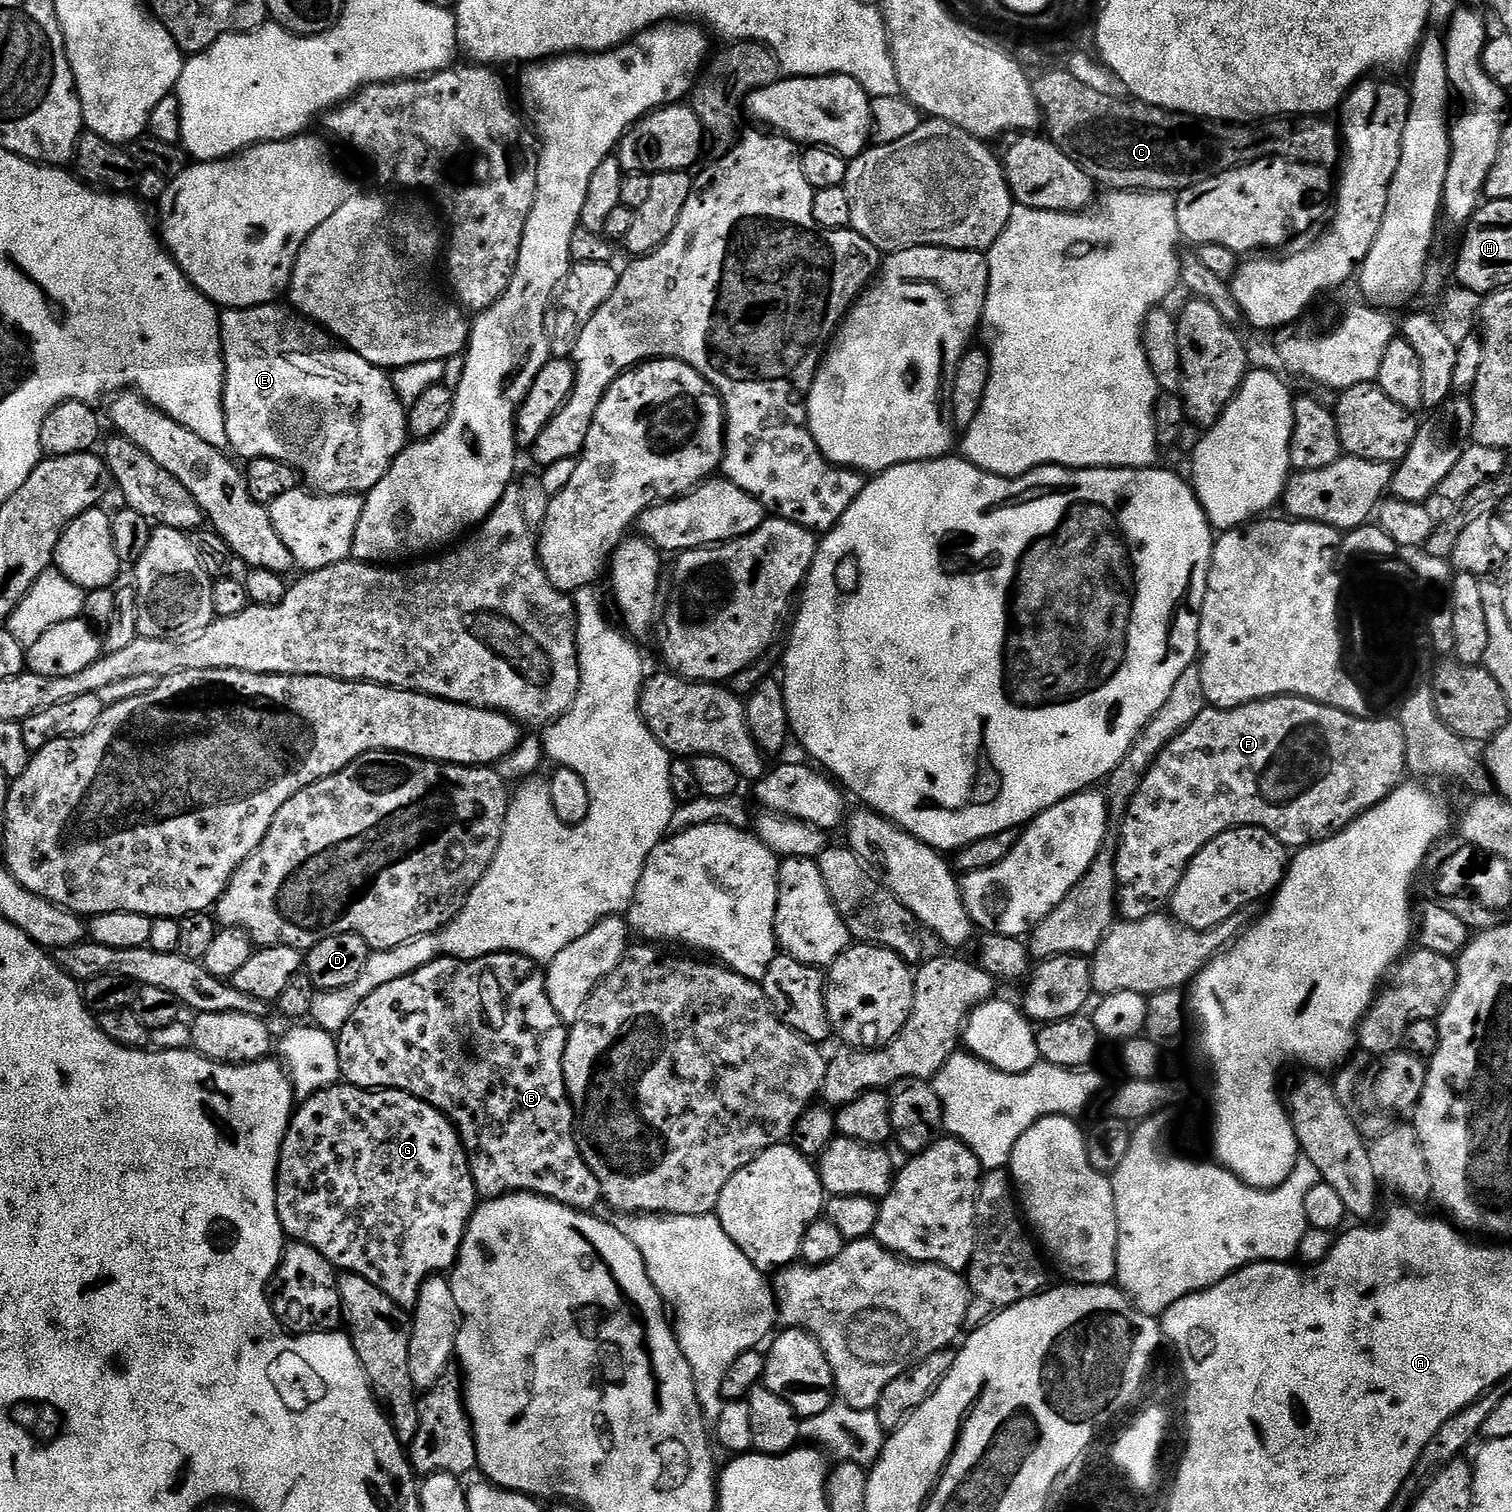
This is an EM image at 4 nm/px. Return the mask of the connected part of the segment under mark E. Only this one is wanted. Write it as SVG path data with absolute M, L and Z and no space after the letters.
M277 302L253 308L230 308L221 315L220 337L224 346L224 417L226 418L226 434L230 438L230 449L237 457L244 456L245 461L274 458L278 462L288 463L300 473L301 481L311 491L321 496L366 494L371 488L378 486L382 478L386 478L392 462L398 458L398 454L404 452L410 443L408 408L395 392L392 376L385 369L366 362L366 358L362 358L347 346L337 346L328 329L321 328L316 321L308 319L307 316L301 316L291 307L283 308L282 305L283 303Z

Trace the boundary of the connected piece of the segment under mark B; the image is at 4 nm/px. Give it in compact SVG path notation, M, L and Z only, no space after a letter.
M495 952L493 956L483 956L477 960L457 960L444 956L422 966L422 970L414 970L414 974L406 974L406 978L398 978L386 986L378 986L378 990L374 990L374 994L370 994L370 998L366 998L366 1002L362 1002L358 1010L354 1010L354 1014L350 1014L346 1026L342 1026L336 1036L340 1075L343 1083L359 1088L397 1088L400 1092L408 1092L447 1116L464 1143L474 1186L484 1200L497 1200L510 1192L533 1192L535 1196L545 1196L547 1200L557 1200L559 1204L571 1208L592 1210L601 1203L600 1187L598 1178L594 1178L590 1166L586 1166L580 1153L580 1145L576 1139L576 1113L572 1110L572 1099L568 1096L568 1087L564 1081L564 1051L569 1025L562 1018L558 1018L558 1010L554 1010L554 1005L550 1002L544 973L545 969L529 956L519 956L516 952Z

